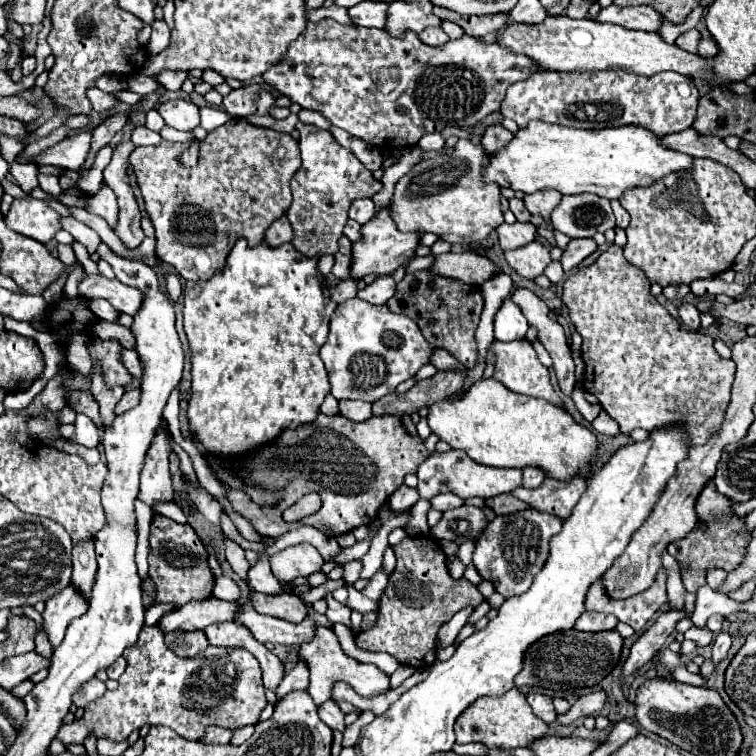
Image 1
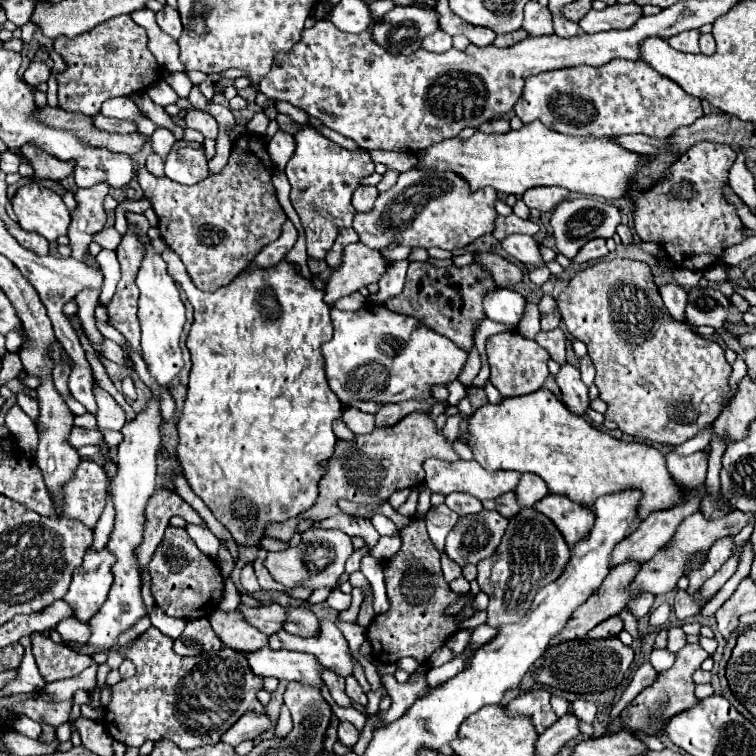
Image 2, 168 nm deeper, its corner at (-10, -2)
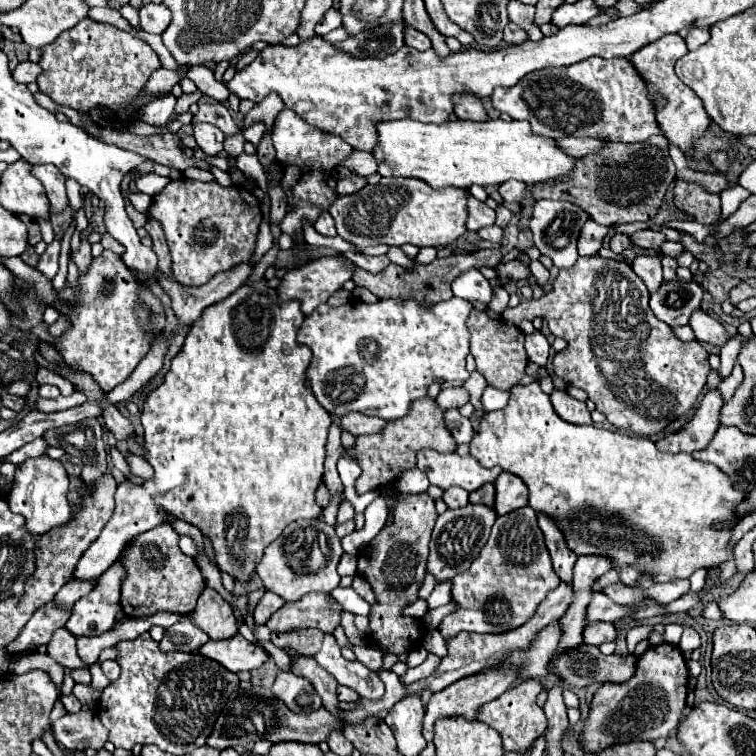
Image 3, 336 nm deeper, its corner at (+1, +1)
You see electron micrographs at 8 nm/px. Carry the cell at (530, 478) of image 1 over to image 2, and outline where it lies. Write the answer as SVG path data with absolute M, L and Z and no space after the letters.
M522 474L522 480L516 488L516 496L524 508L530 508L534 502L544 498L546 494L548 494L548 486L544 484L544 480L540 480L540 476Z

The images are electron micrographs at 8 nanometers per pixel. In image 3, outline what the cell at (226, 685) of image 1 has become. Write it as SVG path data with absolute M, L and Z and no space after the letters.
M143 633L133 641L121 641L117 643L117 649L119 649L117 663L121 667L121 677L109 687L105 687L103 697L99 699L97 705L103 725L109 729L109 741L115 747L123 747L127 751L131 751L135 743L139 745L151 743L157 745L161 751L173 755L185 755L195 751L197 747L203 747L213 731L213 725L227 697L239 687L237 675L227 671L217 661L211 661L197 653L179 653L179 651L161 653L159 643L155 643L149 633Z

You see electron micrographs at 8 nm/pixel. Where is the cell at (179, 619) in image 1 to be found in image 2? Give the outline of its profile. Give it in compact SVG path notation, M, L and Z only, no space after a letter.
M246 604L238 606L238 612L244 616L244 620L252 626L256 626L260 632L264 634L276 634L284 620L286 620L286 612L280 604L272 604L272 606L258 606L258 608L250 608Z

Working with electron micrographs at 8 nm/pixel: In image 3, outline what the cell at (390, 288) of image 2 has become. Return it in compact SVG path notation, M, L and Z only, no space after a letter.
M347 251L345 257L349 261L353 261L357 267L361 267L361 269L365 269L369 273L379 273L379 271L383 271L391 263L389 257L385 257L385 255L383 257L367 257L367 255L359 255L359 253Z

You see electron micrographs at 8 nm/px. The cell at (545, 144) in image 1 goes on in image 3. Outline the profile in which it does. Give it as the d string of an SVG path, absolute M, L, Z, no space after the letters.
M395 119L395 121L379 121L379 125L375 125L375 129L377 129L377 145L375 145L375 149L373 149L371 153L373 153L375 161L377 161L377 173L383 175L383 177L391 177L391 175L393 175L393 177L413 177L413 179L421 179L421 181L425 181L427 185L431 185L433 189L441 189L441 187L463 187L463 189L467 189L467 187L471 187L471 185L499 187L499 185L505 183L507 179L517 179L517 181L523 181L523 183L527 183L527 185L535 185L535 183L543 183L543 181L557 179L557 177L561 177L561 175L571 173L571 171L575 169L575 163L577 163L577 159L565 155L565 153L555 145L553 139L535 135L535 133L531 131L531 127L529 127L527 121L509 121L509 123L507 123L507 121L503 121L503 119L487 119L487 121L475 123L475 121L461 121L461 119L457 119L457 121L445 121L445 123L437 125L437 123L421 123L421 121L415 121L415 119Z

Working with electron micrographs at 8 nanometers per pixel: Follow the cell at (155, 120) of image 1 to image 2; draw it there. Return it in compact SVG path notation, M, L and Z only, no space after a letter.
M164 126L156 128L156 132L152 134L152 150L156 150L156 154L160 154L162 158L168 156L174 142L176 142L176 138L174 138L172 130L168 130Z

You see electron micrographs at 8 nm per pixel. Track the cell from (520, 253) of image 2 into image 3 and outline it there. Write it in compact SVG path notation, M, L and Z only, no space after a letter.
M491 225L491 227L485 227L485 229L479 229L477 235L485 241L491 241L491 243L501 243L501 237L503 237L503 229L497 227L497 225Z

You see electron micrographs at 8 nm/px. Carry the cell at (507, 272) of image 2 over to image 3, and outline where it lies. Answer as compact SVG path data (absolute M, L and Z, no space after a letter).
M509 261L509 263L501 263L497 265L497 271L499 271L499 277L501 279L515 279L515 281L523 281L523 279L529 279L531 277L531 271L527 265L523 265L521 261Z

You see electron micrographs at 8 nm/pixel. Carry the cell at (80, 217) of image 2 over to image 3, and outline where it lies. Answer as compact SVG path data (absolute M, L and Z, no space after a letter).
M53 241L47 249L45 249L45 253L39 257L39 263L37 263L37 271L41 273L41 275L45 275L47 279L53 279L55 277L55 273L57 273L57 269L59 269L59 265L57 265L57 261L59 261L59 249L61 249L61 241Z

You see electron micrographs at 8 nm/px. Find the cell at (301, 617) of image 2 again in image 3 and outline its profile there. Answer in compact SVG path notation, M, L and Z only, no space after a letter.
M303 629L289 633L273 633L271 643L279 649L293 649L301 655L315 655L321 649L323 633L319 629Z

